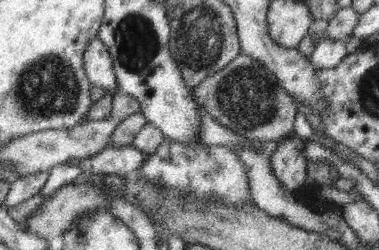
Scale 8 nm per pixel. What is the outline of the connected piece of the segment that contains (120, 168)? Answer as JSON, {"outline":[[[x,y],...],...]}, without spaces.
{"outline":[[[108,142],[98,154],[82,159],[80,166],[82,172],[92,179],[110,174],[128,176],[136,173],[148,157],[149,154],[138,150],[134,145],[118,146]]]}

